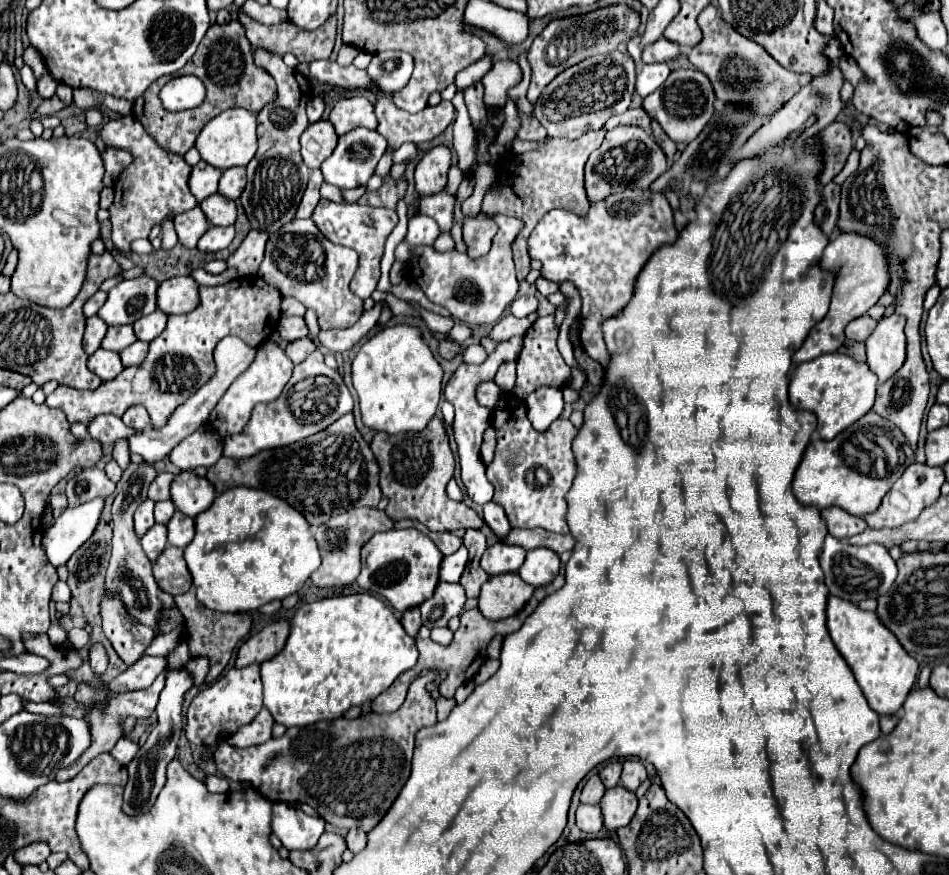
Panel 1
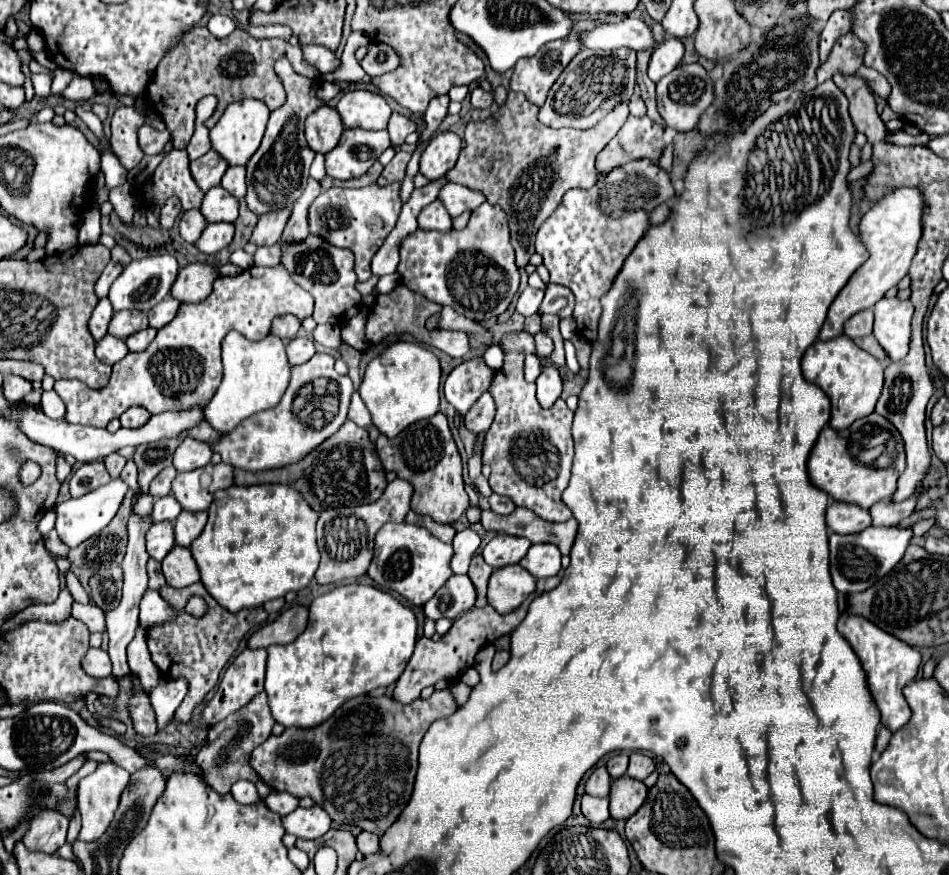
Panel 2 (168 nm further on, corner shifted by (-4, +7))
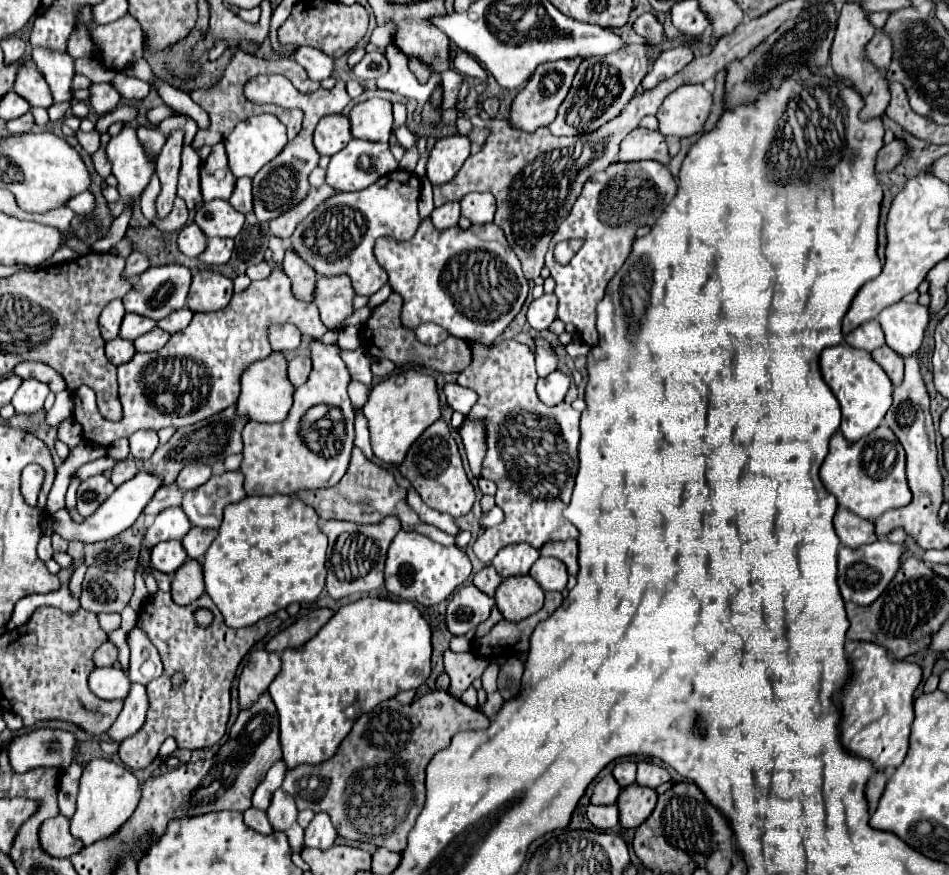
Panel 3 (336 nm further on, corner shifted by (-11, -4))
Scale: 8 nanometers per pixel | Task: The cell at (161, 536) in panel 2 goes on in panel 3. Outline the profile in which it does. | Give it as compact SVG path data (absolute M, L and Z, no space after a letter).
M162 542L152 550L152 566L160 572L174 574L188 560L182 542Z

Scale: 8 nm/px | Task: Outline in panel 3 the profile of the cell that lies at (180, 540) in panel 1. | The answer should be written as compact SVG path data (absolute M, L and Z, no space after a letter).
M192 528L186 538L182 540L188 558L198 560L204 556L204 552L210 548L214 538L218 536L218 530L206 530L206 528Z

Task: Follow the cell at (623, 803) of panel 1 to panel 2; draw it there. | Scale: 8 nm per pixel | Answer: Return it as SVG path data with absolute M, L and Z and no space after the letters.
M623 775L611 783L609 793L609 811L613 819L629 819L647 799L647 787L643 781L633 781L631 777Z

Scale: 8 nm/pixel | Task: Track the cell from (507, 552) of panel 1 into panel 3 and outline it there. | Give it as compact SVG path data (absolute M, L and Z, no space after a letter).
M518 542L500 548L496 558L492 560L492 566L502 578L514 576L514 574L528 574L532 564L540 558L540 552L534 550L530 544Z

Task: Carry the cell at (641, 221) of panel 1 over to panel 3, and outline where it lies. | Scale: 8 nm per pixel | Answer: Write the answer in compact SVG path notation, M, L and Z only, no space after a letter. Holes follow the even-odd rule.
M654 160L638 162L614 162L606 170L596 172L582 188L576 204L572 206L568 218L558 226L550 240L546 252L546 268L556 282L554 294L558 296L558 320L564 324L574 324L588 346L598 344L598 332L594 324L596 304L602 300L602 294L610 278L624 264L634 242L634 232L638 228L640 216L654 214L660 216L660 206L666 206L676 194L676 180L670 170ZM582 238L584 246L574 254L570 264L560 266L552 258L552 250L558 242Z

